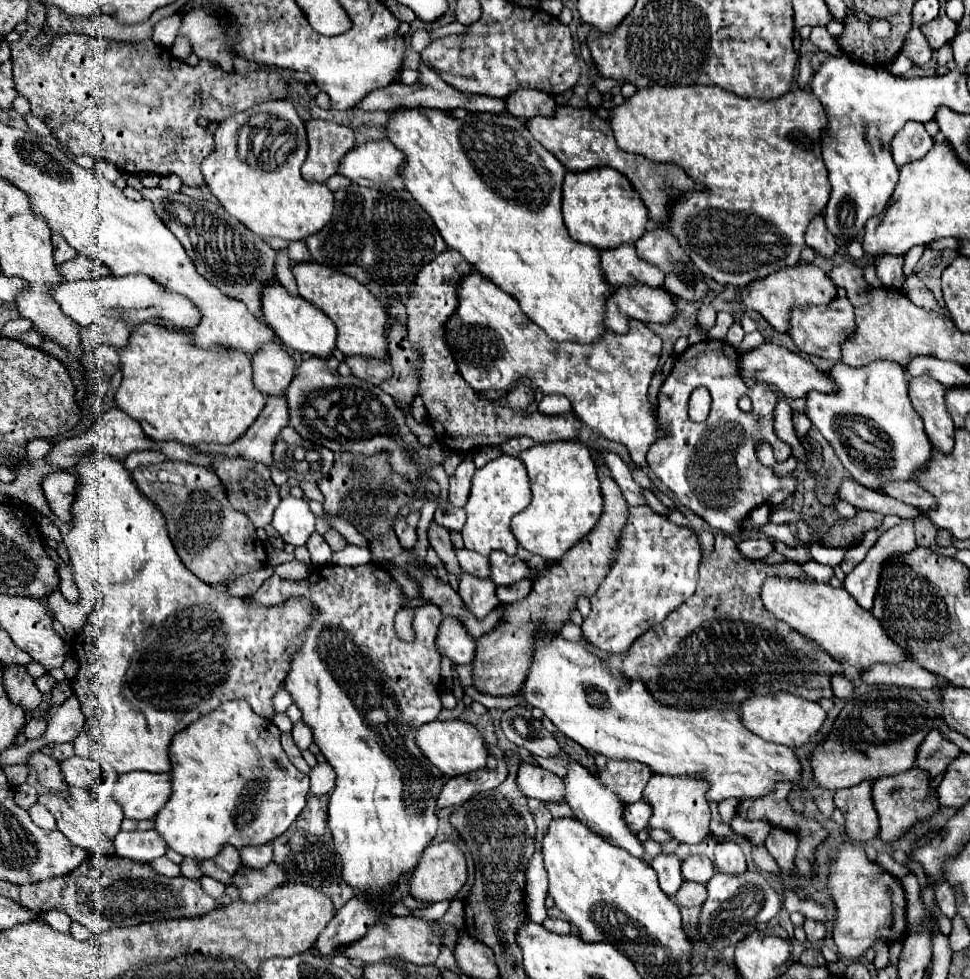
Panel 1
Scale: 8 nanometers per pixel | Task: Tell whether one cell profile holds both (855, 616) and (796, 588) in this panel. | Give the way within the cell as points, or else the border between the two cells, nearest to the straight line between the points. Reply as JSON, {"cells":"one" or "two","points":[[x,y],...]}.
{"cells":"one","points":[[816,620]]}

